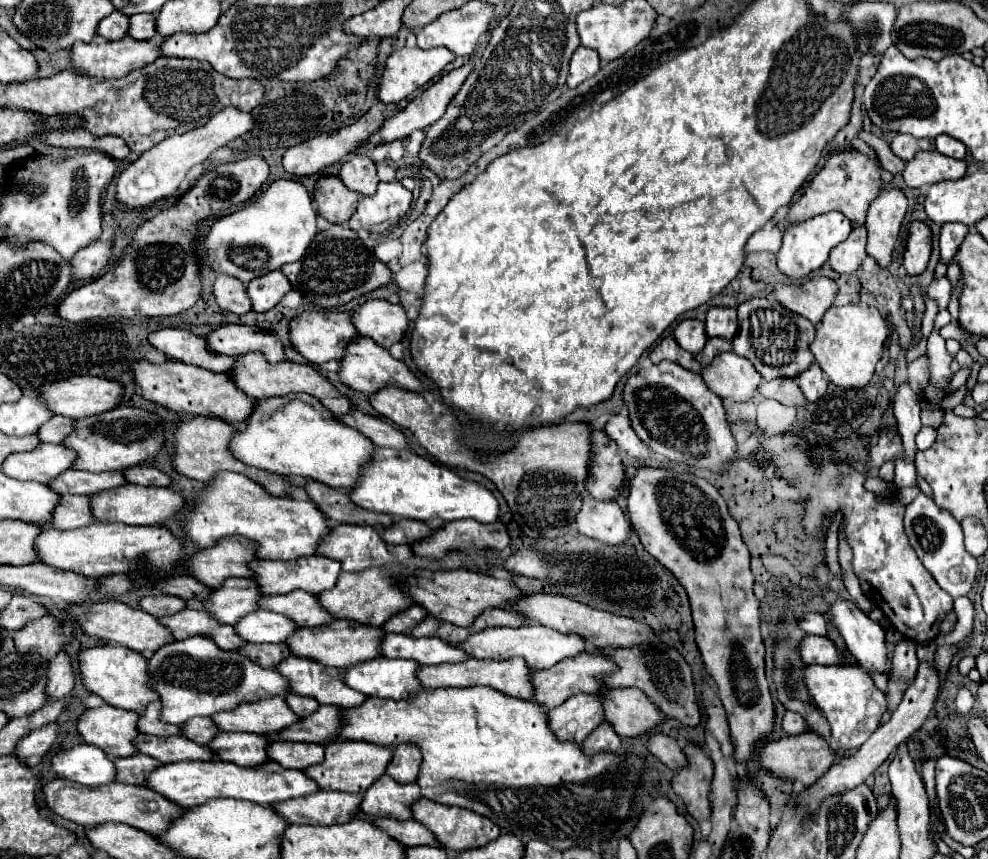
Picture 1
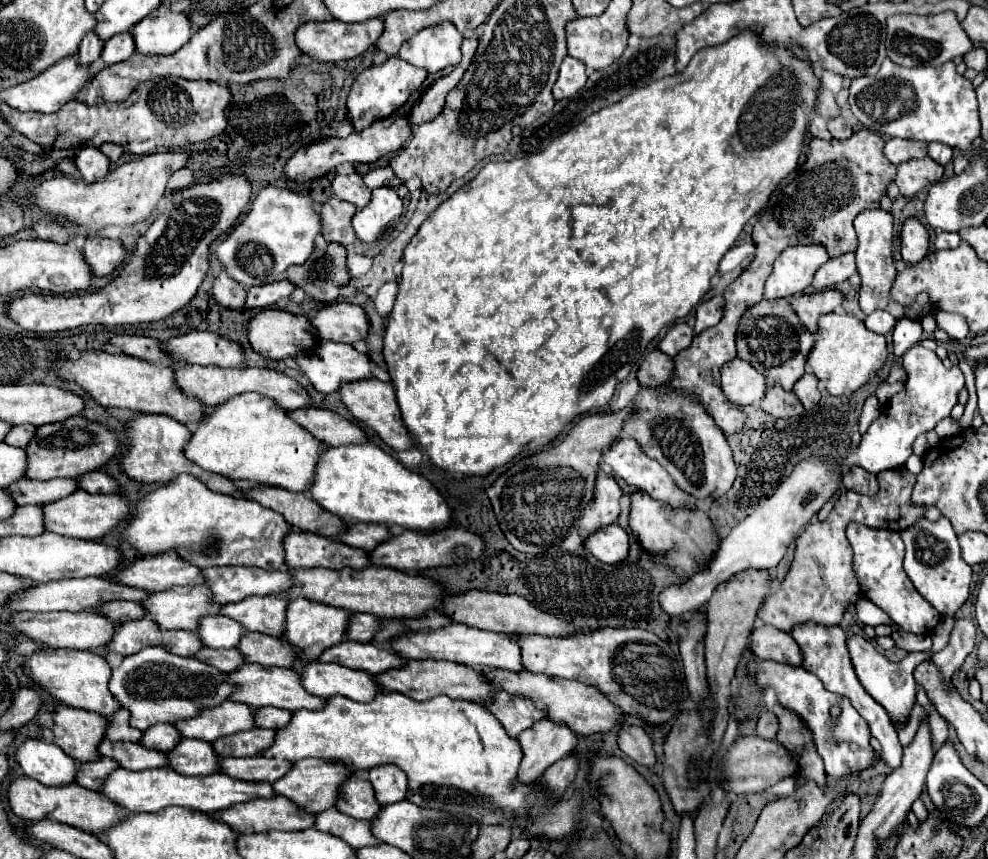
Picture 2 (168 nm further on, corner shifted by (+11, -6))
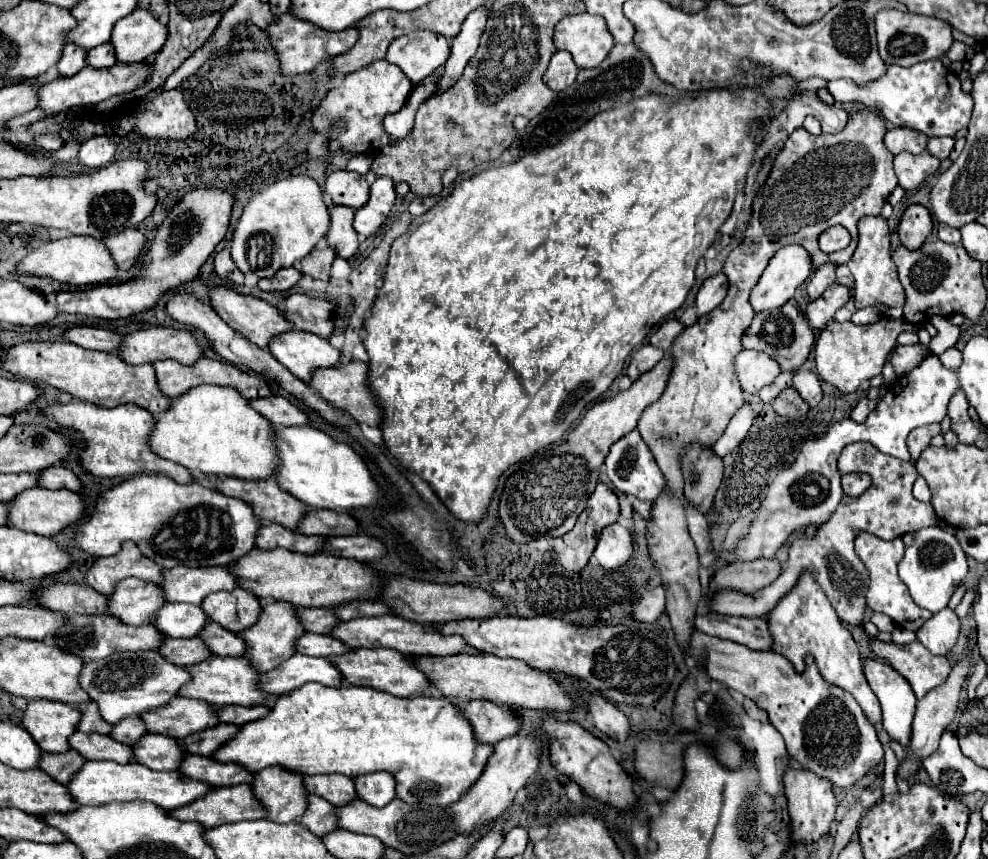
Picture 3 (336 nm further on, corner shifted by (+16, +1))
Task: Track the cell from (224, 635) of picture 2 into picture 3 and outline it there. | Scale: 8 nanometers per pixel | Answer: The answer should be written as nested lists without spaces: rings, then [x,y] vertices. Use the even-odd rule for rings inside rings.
[[[164,604],[152,624],[168,638],[192,638],[208,622],[208,616],[200,606],[192,604]]]

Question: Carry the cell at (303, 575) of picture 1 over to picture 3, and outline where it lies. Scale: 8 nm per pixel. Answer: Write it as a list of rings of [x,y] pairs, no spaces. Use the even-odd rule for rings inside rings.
[[[176,566],[172,570],[162,570],[162,592],[166,602],[188,602],[200,604],[208,594],[220,590],[234,590],[236,578],[228,568],[210,566],[210,568],[188,568]]]

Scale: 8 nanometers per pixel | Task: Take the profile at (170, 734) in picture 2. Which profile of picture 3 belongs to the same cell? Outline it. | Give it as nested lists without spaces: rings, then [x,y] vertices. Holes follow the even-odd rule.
[[[132,716],[132,718],[124,718],[124,722],[114,724],[114,728],[110,730],[108,736],[112,736],[114,740],[130,746],[130,744],[138,742],[144,736],[144,732],[146,732],[144,722],[138,716]]]

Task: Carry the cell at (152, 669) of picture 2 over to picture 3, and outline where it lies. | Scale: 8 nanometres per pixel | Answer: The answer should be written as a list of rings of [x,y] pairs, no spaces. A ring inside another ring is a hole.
[[[116,652],[102,660],[84,660],[80,670],[80,686],[84,692],[98,704],[100,716],[108,724],[116,724],[126,716],[142,714],[146,710],[154,710],[170,702],[182,684],[190,680],[190,674],[182,666],[174,666],[164,660],[160,654],[146,652]]]

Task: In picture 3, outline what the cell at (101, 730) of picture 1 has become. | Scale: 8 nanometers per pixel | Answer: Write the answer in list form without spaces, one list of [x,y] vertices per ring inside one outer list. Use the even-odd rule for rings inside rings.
[[[30,700],[22,726],[32,734],[32,740],[44,752],[66,752],[70,750],[68,738],[76,732],[76,722],[80,720],[80,710],[70,704],[60,704],[54,700]]]

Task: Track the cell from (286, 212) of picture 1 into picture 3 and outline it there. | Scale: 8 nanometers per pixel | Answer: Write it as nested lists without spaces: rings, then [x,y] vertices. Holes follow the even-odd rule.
[[[308,176],[278,180],[248,200],[234,228],[230,248],[232,260],[244,274],[252,272],[258,278],[272,278],[280,268],[294,266],[308,256],[318,240],[326,236],[328,228],[330,214],[322,200],[322,188],[316,180]]]

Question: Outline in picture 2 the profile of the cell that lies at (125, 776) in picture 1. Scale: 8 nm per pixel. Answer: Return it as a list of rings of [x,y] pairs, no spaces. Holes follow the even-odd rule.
[[[105,757],[95,763],[81,763],[79,773],[77,773],[77,785],[91,789],[91,791],[99,791],[99,789],[103,789],[105,777],[109,773],[113,773],[115,769],[119,769],[117,761],[105,759]]]

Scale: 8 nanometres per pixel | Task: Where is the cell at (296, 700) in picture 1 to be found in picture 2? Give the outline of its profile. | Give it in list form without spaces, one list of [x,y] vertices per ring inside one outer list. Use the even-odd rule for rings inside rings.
[[[261,707],[255,711],[255,723],[257,727],[267,729],[281,729],[291,721],[291,715],[287,709],[273,709],[273,707]]]

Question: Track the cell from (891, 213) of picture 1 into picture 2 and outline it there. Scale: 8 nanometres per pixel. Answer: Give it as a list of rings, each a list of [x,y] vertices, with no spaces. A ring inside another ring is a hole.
[[[867,209],[863,213],[859,213],[859,217],[855,219],[855,231],[859,237],[859,245],[857,245],[857,271],[861,275],[861,291],[859,291],[859,305],[861,309],[869,315],[875,309],[885,309],[891,315],[899,317],[905,309],[895,303],[889,295],[891,285],[895,281],[895,267],[893,267],[893,257],[891,257],[891,243],[893,243],[893,215],[885,209]]]

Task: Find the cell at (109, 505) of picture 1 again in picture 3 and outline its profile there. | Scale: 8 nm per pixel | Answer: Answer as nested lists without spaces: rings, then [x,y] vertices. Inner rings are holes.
[[[32,488],[24,490],[24,494],[16,494],[16,498],[8,502],[8,526],[40,536],[56,536],[64,526],[78,522],[84,516],[84,512],[86,508],[82,496],[76,492]]]

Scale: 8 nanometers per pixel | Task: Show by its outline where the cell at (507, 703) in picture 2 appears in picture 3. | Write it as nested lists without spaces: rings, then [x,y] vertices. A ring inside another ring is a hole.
[[[474,700],[462,708],[480,744],[496,744],[502,738],[514,736],[520,730],[520,718],[506,706],[496,706],[486,700]]]

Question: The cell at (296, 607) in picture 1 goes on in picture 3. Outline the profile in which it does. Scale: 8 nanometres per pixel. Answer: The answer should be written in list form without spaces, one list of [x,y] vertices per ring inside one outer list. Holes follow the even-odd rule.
[[[244,588],[232,592],[214,592],[202,602],[204,614],[212,622],[218,622],[226,630],[242,632],[248,626],[256,624],[260,614],[260,602]]]

